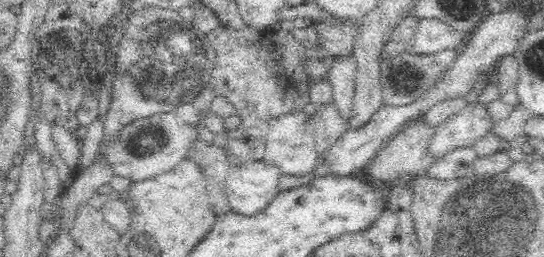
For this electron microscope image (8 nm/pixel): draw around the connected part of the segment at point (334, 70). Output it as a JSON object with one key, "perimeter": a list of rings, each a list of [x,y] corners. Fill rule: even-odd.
{"perimeter":[[[353,55],[341,57],[327,64],[328,80],[332,86],[334,106],[339,116],[348,124],[352,117],[353,101],[356,91],[356,61]]]}

